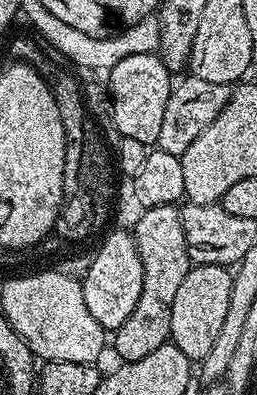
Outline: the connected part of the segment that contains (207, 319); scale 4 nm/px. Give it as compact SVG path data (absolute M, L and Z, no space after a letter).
M194 265L184 275L180 288L176 290L176 299L172 303L172 327L170 341L191 363L200 363L212 351L212 342L220 332L220 326L228 312L228 298L232 296L234 282L231 270L224 265Z

